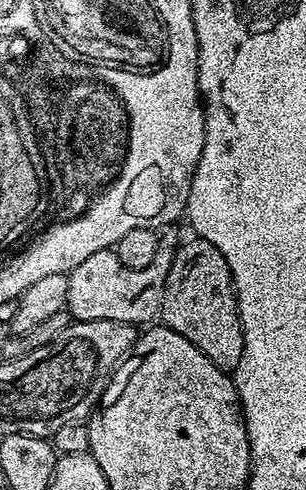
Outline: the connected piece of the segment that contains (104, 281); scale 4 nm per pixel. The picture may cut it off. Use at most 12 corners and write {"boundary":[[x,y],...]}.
{"boundary":[[114,248],[67,278],[75,321],[146,326],[160,316],[171,257],[121,263]]}

